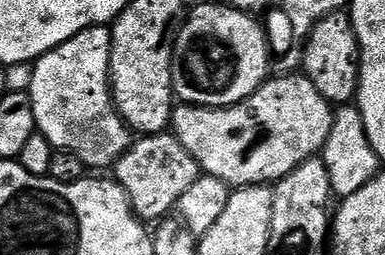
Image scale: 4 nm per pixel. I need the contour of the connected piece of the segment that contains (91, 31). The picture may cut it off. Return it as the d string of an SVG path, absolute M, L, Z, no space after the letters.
M104 25L101 27L90 27L81 33L77 33L69 41L65 41L60 47L55 47L49 53L45 53L41 58L36 59L32 69L32 85L29 90L31 100L33 101L33 117L35 118L35 126L38 134L41 134L50 141L52 147L56 151L68 151L73 153L73 157L81 157L81 161L89 169L95 167L110 168L118 161L122 155L127 151L133 142L132 132L129 130L126 123L124 123L119 111L115 107L115 100L111 97L111 27Z

